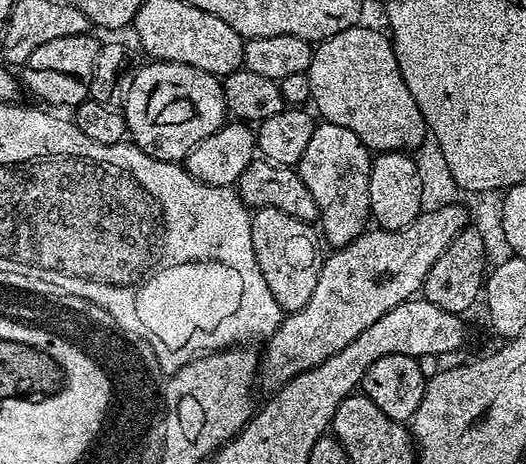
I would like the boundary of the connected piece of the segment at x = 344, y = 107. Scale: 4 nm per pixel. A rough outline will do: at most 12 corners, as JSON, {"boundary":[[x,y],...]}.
{"boundary":[[347,29],[313,48],[311,104],[369,151],[429,136],[392,42]]}

